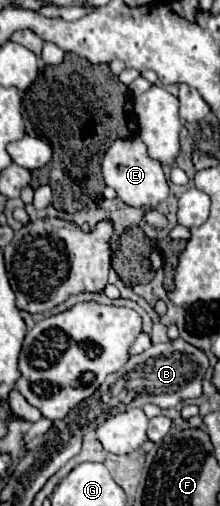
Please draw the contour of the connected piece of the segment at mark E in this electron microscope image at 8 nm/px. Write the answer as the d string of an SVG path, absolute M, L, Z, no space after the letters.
M138 137L118 139L104 155L102 173L104 173L106 185L116 189L118 199L130 207L136 207L136 209L158 207L168 197L168 191L170 191L162 165L154 163L154 159L150 159L146 155L146 145Z

